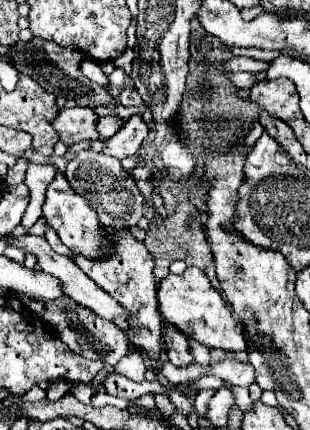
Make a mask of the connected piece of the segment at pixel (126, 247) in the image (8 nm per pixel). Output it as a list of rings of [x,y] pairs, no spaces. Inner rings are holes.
[[[111,231],[111,239],[119,243],[119,255],[115,259],[105,259],[105,263],[79,259],[79,255],[73,255],[73,261],[79,269],[83,269],[85,275],[89,275],[105,293],[109,293],[119,305],[123,305],[129,311],[129,329],[125,331],[129,345],[135,349],[141,349],[151,359],[159,359],[161,353],[161,317],[157,311],[157,289],[153,283],[153,259],[151,253],[147,253],[143,241],[135,239],[129,231]]]

